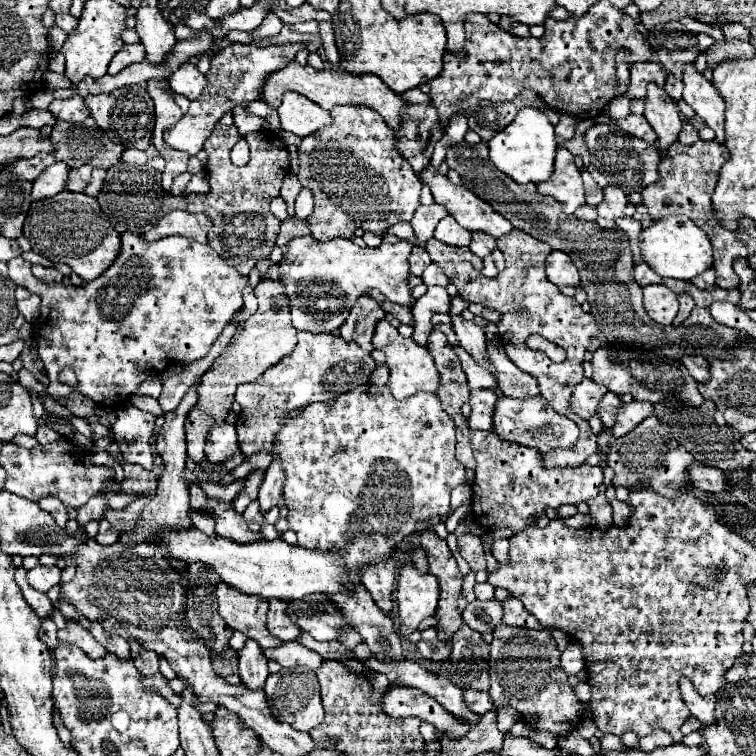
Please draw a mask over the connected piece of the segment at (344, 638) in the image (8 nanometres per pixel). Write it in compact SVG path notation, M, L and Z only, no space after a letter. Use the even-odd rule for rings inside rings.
M344 628L344 634L340 636L340 642L346 646L346 648L350 648L350 650L354 650L360 642L362 642L362 638L358 636L358 632L354 632L354 628Z

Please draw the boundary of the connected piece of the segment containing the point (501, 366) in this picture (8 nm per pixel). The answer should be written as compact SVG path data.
M488 342L486 358L492 362L492 370L496 372L496 380L498 380L498 386L504 396L530 398L530 396L538 394L538 382L530 374L518 370L518 366L514 366L508 360L504 346L500 342L496 342L496 344Z

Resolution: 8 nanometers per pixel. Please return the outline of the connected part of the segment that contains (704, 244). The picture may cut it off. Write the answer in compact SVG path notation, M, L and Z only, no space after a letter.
M666 216L640 232L640 252L644 262L662 278L690 280L712 266L712 244L702 228L686 216Z

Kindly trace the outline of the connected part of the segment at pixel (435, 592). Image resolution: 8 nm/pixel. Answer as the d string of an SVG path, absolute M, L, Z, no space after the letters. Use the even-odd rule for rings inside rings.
M406 562L398 572L396 582L396 606L400 618L400 634L408 636L418 628L424 618L430 618L436 612L440 598L438 580L420 572L412 562Z

